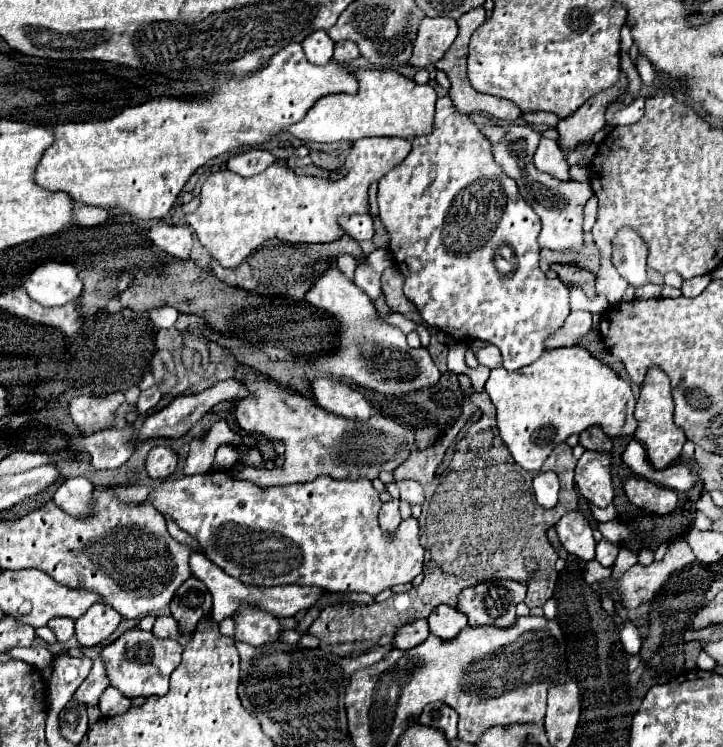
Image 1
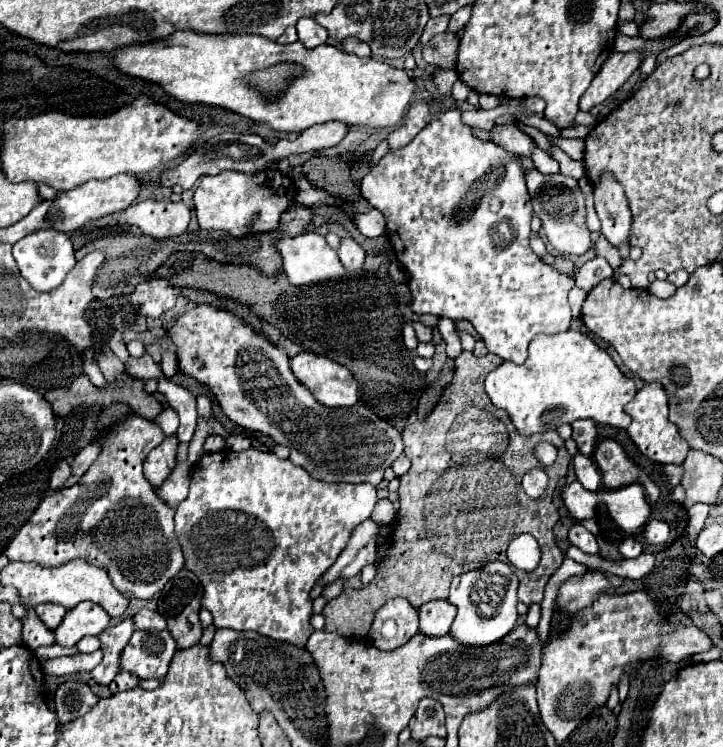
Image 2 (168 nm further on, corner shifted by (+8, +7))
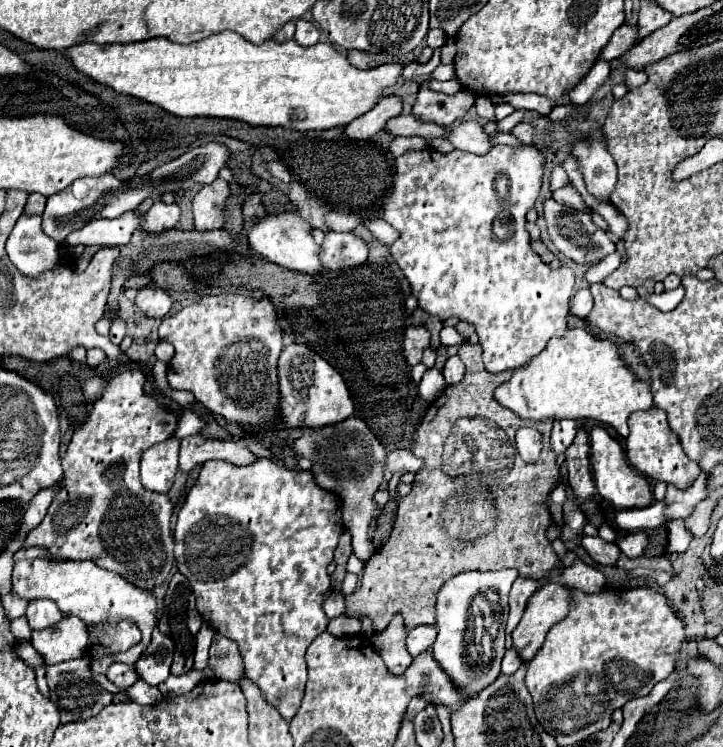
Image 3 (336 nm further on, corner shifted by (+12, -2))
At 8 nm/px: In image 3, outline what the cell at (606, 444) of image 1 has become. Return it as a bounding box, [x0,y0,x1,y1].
[566,429,596,501]

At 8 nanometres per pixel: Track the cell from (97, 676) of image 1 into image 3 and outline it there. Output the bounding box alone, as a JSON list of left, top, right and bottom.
[106,663,138,687]

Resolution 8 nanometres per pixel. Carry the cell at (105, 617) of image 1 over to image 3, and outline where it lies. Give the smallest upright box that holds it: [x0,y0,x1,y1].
[30,615,88,665]

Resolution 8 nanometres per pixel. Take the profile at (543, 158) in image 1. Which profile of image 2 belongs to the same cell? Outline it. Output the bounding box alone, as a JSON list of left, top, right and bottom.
[472,124,536,158]

